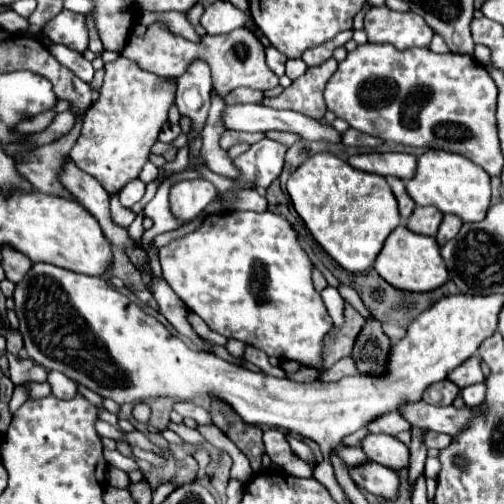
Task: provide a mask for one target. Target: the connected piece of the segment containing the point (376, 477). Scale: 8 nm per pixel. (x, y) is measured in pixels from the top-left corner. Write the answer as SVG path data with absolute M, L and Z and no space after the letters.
M364 461L350 471L352 481L360 487L366 489L378 497L394 497L398 491L398 473L372 461Z

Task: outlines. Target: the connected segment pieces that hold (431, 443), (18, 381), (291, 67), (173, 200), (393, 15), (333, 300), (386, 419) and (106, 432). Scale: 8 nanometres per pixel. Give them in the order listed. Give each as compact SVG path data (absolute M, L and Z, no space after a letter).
M430 431L428 435L422 437L422 443L428 447L428 449L444 449L450 445L450 435L442 435L442 433L434 433Z
M8 352L6 357L9 361L9 378L15 386L32 383L32 381L36 383L46 381L48 371L44 367L32 363L30 359L20 358Z
M288 59L288 63L286 63L286 75L290 77L290 79L298 79L298 77L302 77L302 73L308 69L308 65L302 61L302 59Z
M182 179L170 187L170 209L180 219L194 219L218 195L206 179Z
M372 7L364 17L364 31L370 43L392 43L396 49L428 47L434 31L412 11L392 11L388 7Z
M326 287L326 289L322 289L320 291L320 297L322 297L322 301L324 301L324 305L326 305L326 309L328 309L328 315L332 317L332 321L336 323L336 325L342 325L342 321L344 321L344 299L340 297L340 293L338 293L338 289L334 289L334 287Z
M386 413L384 417L376 417L376 421L372 421L372 425L366 425L366 429L370 433L386 433L386 435L398 435L400 431L410 429L408 421L402 419L402 415L396 413Z
M99 419L95 423L95 428L101 437L111 438L116 441L120 440L121 432L115 426L114 426L114 430L113 430L112 425Z

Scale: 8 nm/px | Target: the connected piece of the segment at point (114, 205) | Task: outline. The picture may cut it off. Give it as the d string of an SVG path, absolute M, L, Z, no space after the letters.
M114 197L114 199L110 201L110 215L112 215L112 221L114 221L116 225L120 225L120 227L130 227L130 223L132 223L134 217L136 217L130 209L126 209L126 207L120 205L118 197Z

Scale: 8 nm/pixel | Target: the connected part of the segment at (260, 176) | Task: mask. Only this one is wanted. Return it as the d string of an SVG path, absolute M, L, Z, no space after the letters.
M264 137L242 153L242 157L234 159L234 165L242 171L238 189L244 189L246 181L252 181L258 189L268 189L268 185L282 173L286 149L286 145Z

